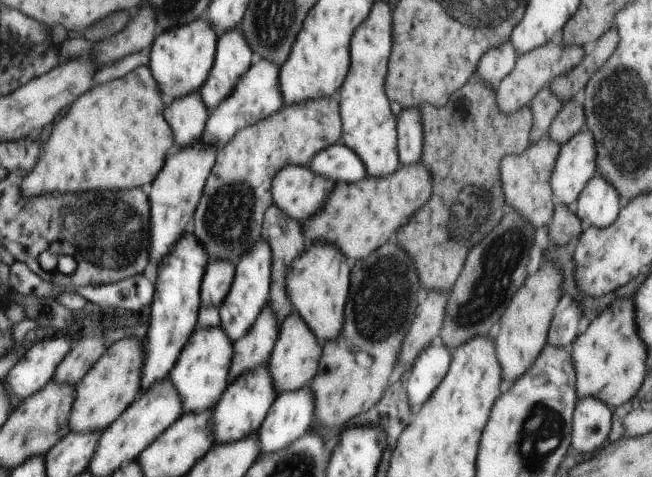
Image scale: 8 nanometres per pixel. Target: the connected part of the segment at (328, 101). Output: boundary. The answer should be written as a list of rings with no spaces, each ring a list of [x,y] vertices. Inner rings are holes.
[[[335,95],[331,98],[320,97],[316,100],[296,103],[292,106],[283,106],[283,108],[280,109],[275,115],[265,118],[263,121],[257,122],[255,125],[247,126],[246,128],[243,128],[243,130],[239,130],[239,134],[234,136],[233,140],[231,140],[227,145],[219,147],[219,162],[214,162],[215,174],[211,174],[211,178],[206,179],[207,182],[205,184],[207,184],[207,194],[205,194],[205,188],[203,188],[202,197],[200,198],[198,205],[194,210],[192,226],[192,232],[195,234],[195,238],[199,238],[199,242],[203,242],[203,246],[207,246],[207,254],[211,254],[211,260],[226,261],[235,266],[240,258],[245,255],[257,242],[259,242],[261,238],[262,222],[265,219],[265,213],[273,204],[271,186],[273,186],[273,179],[277,176],[277,174],[288,165],[299,165],[301,167],[307,167],[308,163],[314,159],[315,154],[326,150],[329,146],[335,145],[337,142],[339,142],[341,135],[342,124],[337,97]]]

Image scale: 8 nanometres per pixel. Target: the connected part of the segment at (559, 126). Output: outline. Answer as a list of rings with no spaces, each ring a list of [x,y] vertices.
[[[580,98],[563,103],[548,129],[548,138],[559,144],[561,149],[575,134],[585,131],[584,112]]]

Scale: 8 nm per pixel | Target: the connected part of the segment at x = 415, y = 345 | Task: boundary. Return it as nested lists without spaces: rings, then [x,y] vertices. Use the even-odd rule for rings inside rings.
[[[443,290],[441,291],[429,291],[427,297],[419,304],[419,307],[414,311],[414,320],[406,331],[406,336],[403,338],[403,344],[401,344],[401,352],[397,356],[397,362],[395,364],[395,369],[399,372],[399,365],[402,365],[403,376],[407,376],[409,369],[417,357],[424,349],[428,349],[431,341],[440,334],[440,329],[442,326],[442,319],[444,310],[446,309],[446,300],[443,296]]]

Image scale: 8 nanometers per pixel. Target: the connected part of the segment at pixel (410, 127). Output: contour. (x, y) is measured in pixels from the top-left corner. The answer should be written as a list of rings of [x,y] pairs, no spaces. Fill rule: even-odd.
[[[415,108],[403,110],[397,118],[397,156],[399,166],[415,164],[421,156],[421,124]]]

